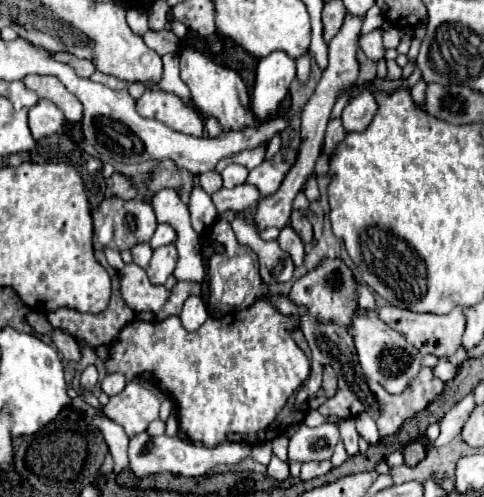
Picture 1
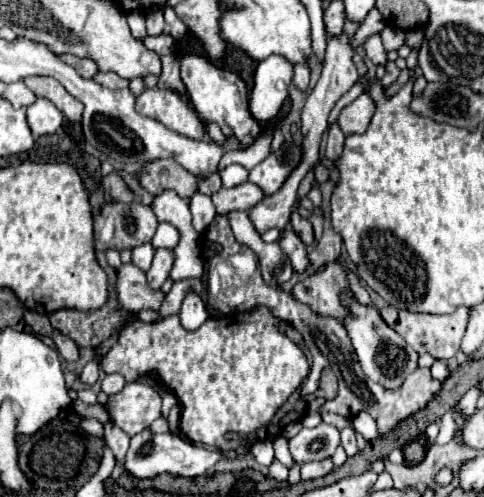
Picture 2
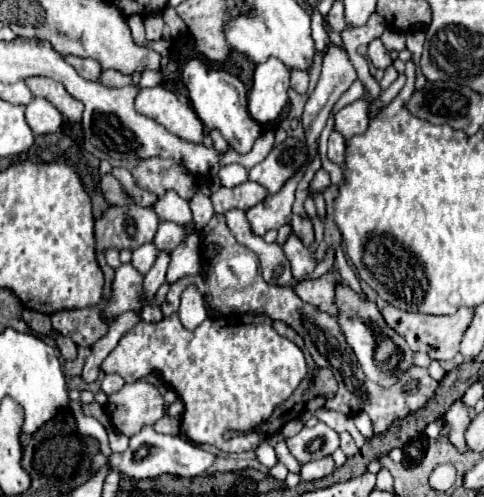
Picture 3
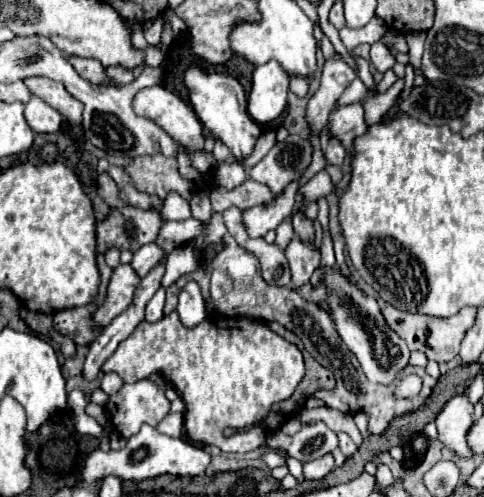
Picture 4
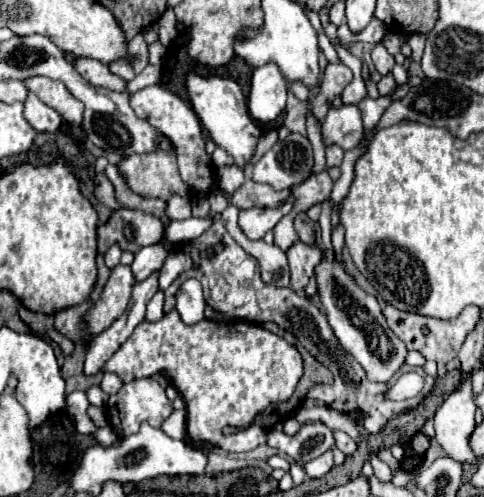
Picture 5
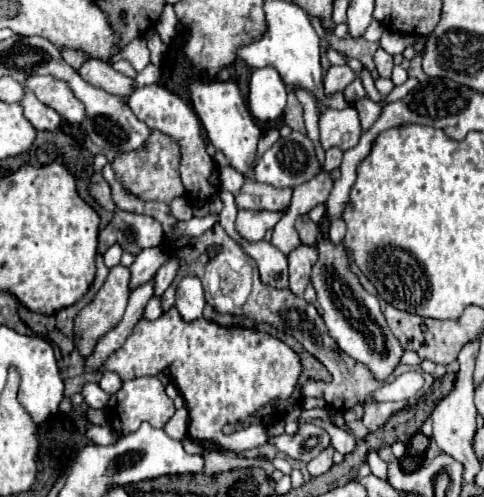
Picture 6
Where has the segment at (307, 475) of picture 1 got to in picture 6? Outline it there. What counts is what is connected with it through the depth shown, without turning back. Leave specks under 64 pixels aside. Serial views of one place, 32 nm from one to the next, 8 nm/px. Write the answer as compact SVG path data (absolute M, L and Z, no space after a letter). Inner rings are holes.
M326 448L320 456L316 456L314 460L310 460L308 462L308 472L310 472L310 476L322 476L322 474L326 474L330 468L332 468L332 454L334 454L334 448Z

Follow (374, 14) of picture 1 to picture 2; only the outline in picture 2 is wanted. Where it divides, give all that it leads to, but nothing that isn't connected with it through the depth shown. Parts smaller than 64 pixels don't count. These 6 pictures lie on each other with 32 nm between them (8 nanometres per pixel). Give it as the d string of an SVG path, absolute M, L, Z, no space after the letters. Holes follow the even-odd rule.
M372 8L372 10L368 12L366 20L362 22L362 26L358 28L358 32L356 32L354 40L352 40L352 46L354 46L354 48L360 46L360 44L370 36L370 34L374 34L374 32L382 32L384 26L386 26L386 24L384 24L384 18L378 14L376 8Z

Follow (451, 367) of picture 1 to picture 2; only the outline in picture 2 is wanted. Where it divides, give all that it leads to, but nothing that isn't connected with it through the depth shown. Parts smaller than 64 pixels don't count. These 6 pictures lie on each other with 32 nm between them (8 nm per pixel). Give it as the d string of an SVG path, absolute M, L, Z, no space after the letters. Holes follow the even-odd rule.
M436 360L434 366L432 366L432 376L434 376L436 380L444 382L444 380L450 376L450 368L448 368L448 364L446 364L444 360Z

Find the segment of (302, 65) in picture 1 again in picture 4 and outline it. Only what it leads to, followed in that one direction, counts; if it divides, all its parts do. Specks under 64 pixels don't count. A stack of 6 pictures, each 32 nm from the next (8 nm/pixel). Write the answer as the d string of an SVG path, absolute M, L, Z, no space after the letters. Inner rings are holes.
M292 76L290 78L290 90L296 96L306 96L308 94L308 80L306 80L306 76Z

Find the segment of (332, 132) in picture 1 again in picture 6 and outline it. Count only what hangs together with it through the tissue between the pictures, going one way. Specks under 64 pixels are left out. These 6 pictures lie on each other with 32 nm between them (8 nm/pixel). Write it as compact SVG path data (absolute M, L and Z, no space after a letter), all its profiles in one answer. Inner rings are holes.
M328 148L326 162L324 162L324 170L330 172L330 170L338 168L340 166L340 160L342 160L342 150L340 148Z

